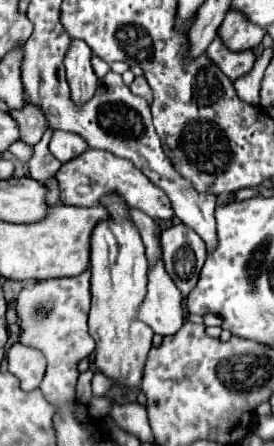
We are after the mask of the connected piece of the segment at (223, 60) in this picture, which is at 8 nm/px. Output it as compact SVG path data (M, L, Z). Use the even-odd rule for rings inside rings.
M215 38L209 48L207 48L207 56L209 60L213 60L213 64L217 64L221 68L221 72L235 80L239 76L243 76L245 72L249 72L253 68L255 62L255 54L251 50L245 52L231 52L223 46L223 42L219 42L219 38Z

